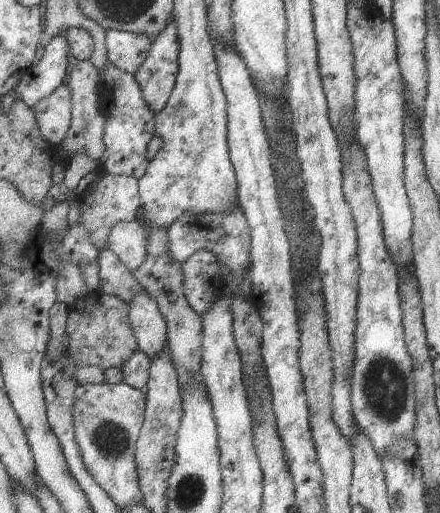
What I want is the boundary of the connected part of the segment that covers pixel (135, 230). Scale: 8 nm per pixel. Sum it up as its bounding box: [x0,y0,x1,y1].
[107,220,149,274]

